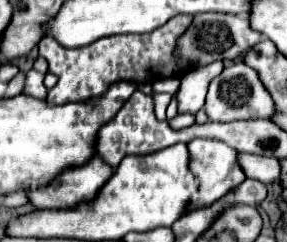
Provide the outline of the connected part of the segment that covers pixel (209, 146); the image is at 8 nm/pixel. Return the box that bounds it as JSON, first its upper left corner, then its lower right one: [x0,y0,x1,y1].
[187,139,245,211]

